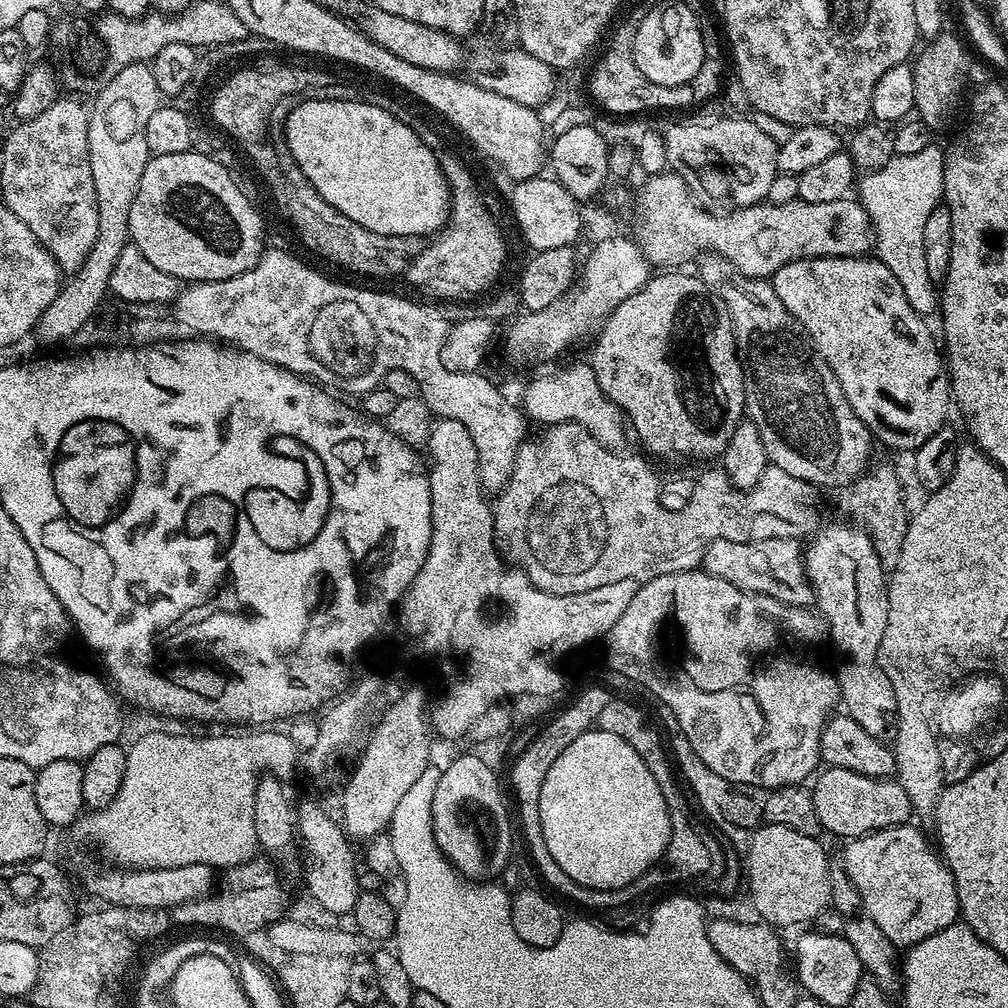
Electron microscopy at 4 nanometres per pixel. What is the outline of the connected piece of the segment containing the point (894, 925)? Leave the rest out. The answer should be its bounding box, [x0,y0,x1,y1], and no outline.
[842,824,961,950]

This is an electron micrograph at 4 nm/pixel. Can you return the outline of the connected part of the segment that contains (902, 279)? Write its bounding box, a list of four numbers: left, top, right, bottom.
[858,142,945,318]

